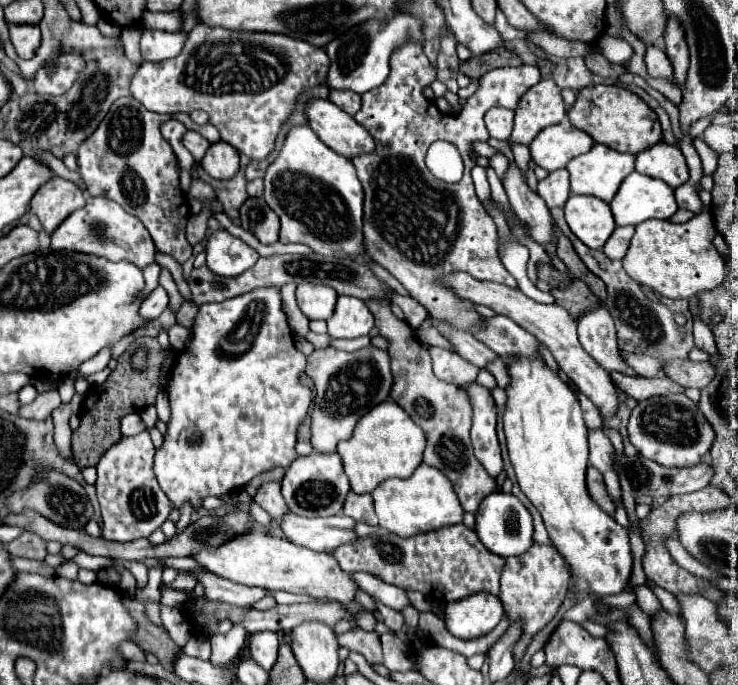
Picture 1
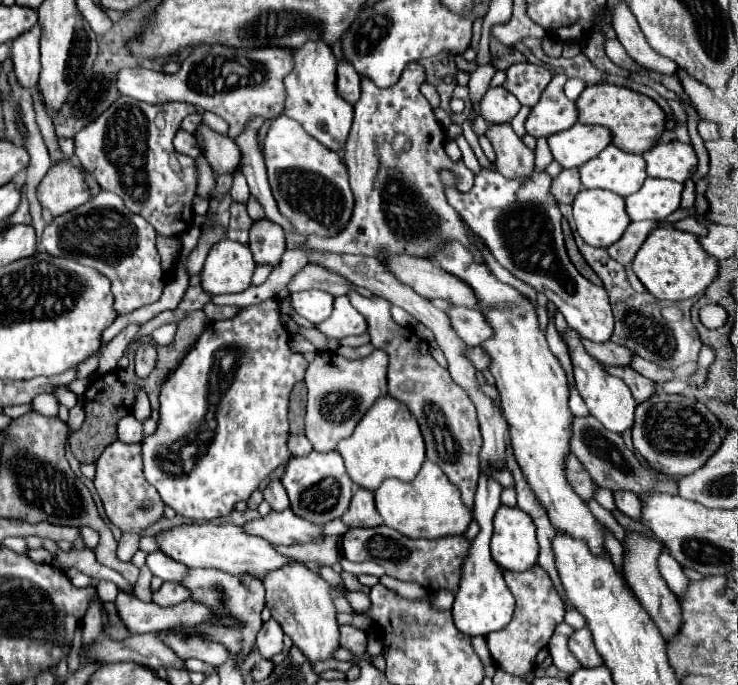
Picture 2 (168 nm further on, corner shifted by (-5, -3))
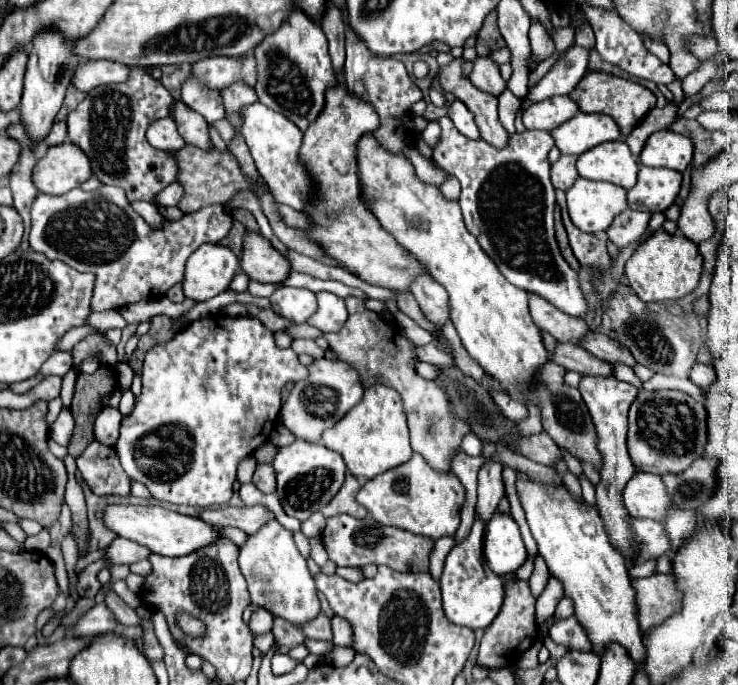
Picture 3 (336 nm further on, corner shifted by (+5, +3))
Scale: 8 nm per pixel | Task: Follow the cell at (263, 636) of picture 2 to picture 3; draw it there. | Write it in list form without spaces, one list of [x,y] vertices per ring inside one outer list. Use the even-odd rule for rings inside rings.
[[[253,607],[253,615],[251,615],[251,621],[249,621],[249,629],[253,635],[263,635],[263,633],[269,633],[271,627],[273,627],[273,615],[269,615],[267,609],[261,609],[261,607]]]

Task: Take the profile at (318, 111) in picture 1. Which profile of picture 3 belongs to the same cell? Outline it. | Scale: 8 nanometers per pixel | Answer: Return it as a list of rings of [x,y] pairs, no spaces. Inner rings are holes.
[[[293,11],[281,29],[269,33],[253,53],[257,57],[259,77],[255,91],[259,101],[269,109],[285,115],[301,131],[305,131],[325,107],[327,89],[337,85],[321,25],[311,21],[303,11]]]

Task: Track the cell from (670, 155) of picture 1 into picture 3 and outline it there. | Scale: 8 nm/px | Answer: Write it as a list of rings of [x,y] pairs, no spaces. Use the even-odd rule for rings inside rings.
[[[665,129],[665,131],[653,133],[647,139],[639,155],[639,163],[647,167],[667,167],[681,173],[691,163],[691,157],[693,157],[691,139],[685,135],[673,133],[671,129]]]

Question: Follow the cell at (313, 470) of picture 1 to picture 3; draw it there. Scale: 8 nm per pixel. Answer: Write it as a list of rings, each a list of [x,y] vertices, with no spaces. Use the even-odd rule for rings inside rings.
[[[295,439],[291,445],[281,447],[273,467],[277,475],[277,497],[283,505],[283,511],[299,521],[305,521],[313,513],[321,511],[339,493],[347,473],[345,461],[339,453],[327,449],[321,443],[309,443],[303,439]]]

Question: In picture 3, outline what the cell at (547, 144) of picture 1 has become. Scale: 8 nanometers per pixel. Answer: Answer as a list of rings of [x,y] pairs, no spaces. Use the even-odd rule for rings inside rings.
[[[577,113],[569,121],[553,129],[551,135],[561,155],[581,155],[599,143],[615,141],[619,137],[619,127],[607,115]]]

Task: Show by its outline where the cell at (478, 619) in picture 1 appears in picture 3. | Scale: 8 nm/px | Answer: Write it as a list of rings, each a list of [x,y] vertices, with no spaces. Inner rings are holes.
[[[475,517],[473,529],[461,545],[455,545],[451,553],[447,555],[445,569],[441,575],[441,593],[443,593],[443,609],[445,615],[451,623],[463,625],[463,627],[473,627],[475,629],[485,629],[491,625],[491,621],[497,617],[501,603],[503,603],[503,579],[497,577],[487,565],[483,557],[483,531],[485,523],[481,517]]]

